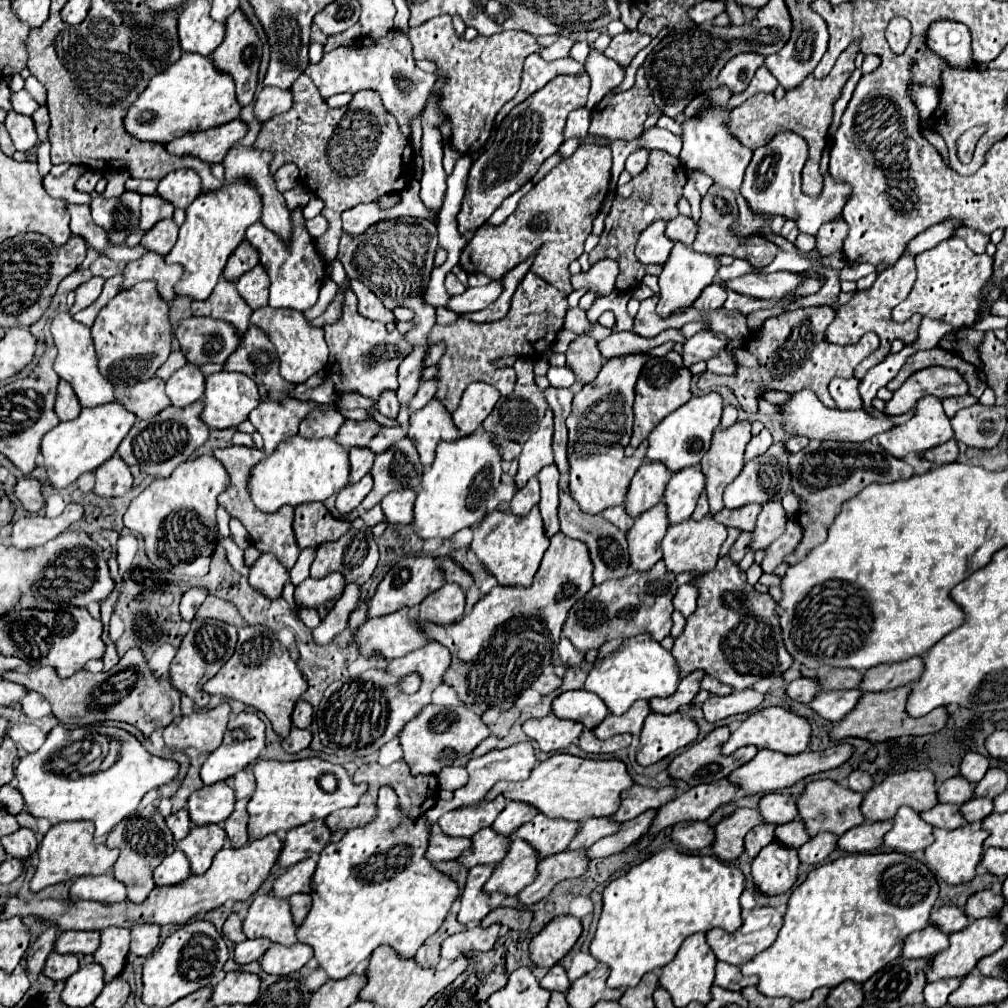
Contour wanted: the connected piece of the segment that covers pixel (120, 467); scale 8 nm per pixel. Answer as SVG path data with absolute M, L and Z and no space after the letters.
M117 454L113 456L113 460L107 460L105 464L101 464L101 468L95 470L95 476L97 476L97 482L93 492L103 498L123 496L133 486L133 474Z

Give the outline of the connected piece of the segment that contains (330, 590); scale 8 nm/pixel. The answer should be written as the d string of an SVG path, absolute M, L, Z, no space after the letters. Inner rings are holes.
M331 572L325 578L307 578L295 588L295 602L303 608L319 608L325 602L335 602L343 596L345 576Z

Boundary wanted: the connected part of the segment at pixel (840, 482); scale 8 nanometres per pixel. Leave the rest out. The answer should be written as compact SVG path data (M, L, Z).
M811 440L801 452L789 458L791 464L791 490L803 498L799 510L799 522L803 526L803 540L797 550L787 556L789 564L801 562L813 546L823 544L829 526L833 524L841 504L853 498L871 482L893 482L903 478L903 464L901 460L889 456L877 440L867 440L861 444L853 442L829 442L829 440Z

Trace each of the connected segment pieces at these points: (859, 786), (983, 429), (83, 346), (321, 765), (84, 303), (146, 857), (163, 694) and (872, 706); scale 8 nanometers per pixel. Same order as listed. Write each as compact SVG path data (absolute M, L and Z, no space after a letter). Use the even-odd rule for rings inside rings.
M855 770L855 772L851 772L849 774L849 778L847 778L847 786L851 788L851 790L857 790L857 792L867 792L871 786L873 786L873 780L871 780L871 776L869 774L865 774L865 772L861 772L861 770Z
M973 404L951 418L955 440L973 448L993 448L1001 440L1007 426L1005 406Z
M59 312L53 322L51 322L51 334L55 340L55 346L59 350L57 360L55 360L55 372L71 382L81 406L99 406L99 404L107 404L113 402L113 386L101 376L101 372L97 370L97 358L95 358L95 348L93 348L93 340L91 340L91 328L77 322L73 318L73 314L67 312Z
M317 756L291 762L259 760L253 764L253 774L257 778L257 790L247 804L249 840L265 838L279 830L291 830L317 818L327 818L335 810L355 806L359 802L359 796L367 790L367 784L355 784L341 764L331 764ZM327 772L337 778L337 790L331 794L319 786L321 774Z
M93 276L89 282L85 282L85 284L81 284L79 288L75 288L75 304L73 304L71 312L75 314L75 312L79 312L79 310L87 308L89 304L93 304L93 302L97 300L97 296L101 294L103 282L105 282L103 278Z
M151 804L147 808L143 808L141 812L135 812L133 816L121 820L109 834L107 842L109 848L119 848L121 854L113 866L113 874L117 880L125 882L127 886L127 900L133 902L143 902L149 892L153 890L155 882L153 882L153 870L161 864L161 860L165 856L169 856L175 850L175 840L173 834L169 832L163 816L159 814L159 810Z
M131 648L111 670L93 674L89 670L75 672L69 678L57 676L53 668L39 668L27 674L21 672L7 672L5 680L21 684L29 690L39 692L53 708L53 714L69 726L87 726L105 720L121 720L135 724L145 736L149 736L157 728L165 728L173 720L181 716L179 700L181 694L173 688L171 680L157 678L139 648Z
M911 686L893 688L889 692L865 692L861 696L859 704L855 706L855 710L851 714L847 714L845 720L835 724L835 728L829 732L829 736L835 740L841 740L845 736L859 736L859 738L867 738L871 742L883 742L889 738L899 738L899 736L909 736L909 734L923 736L923 734L939 732L949 720L947 708L935 708L927 716L919 716L919 718L909 716L905 712L905 700L909 698L909 688Z

